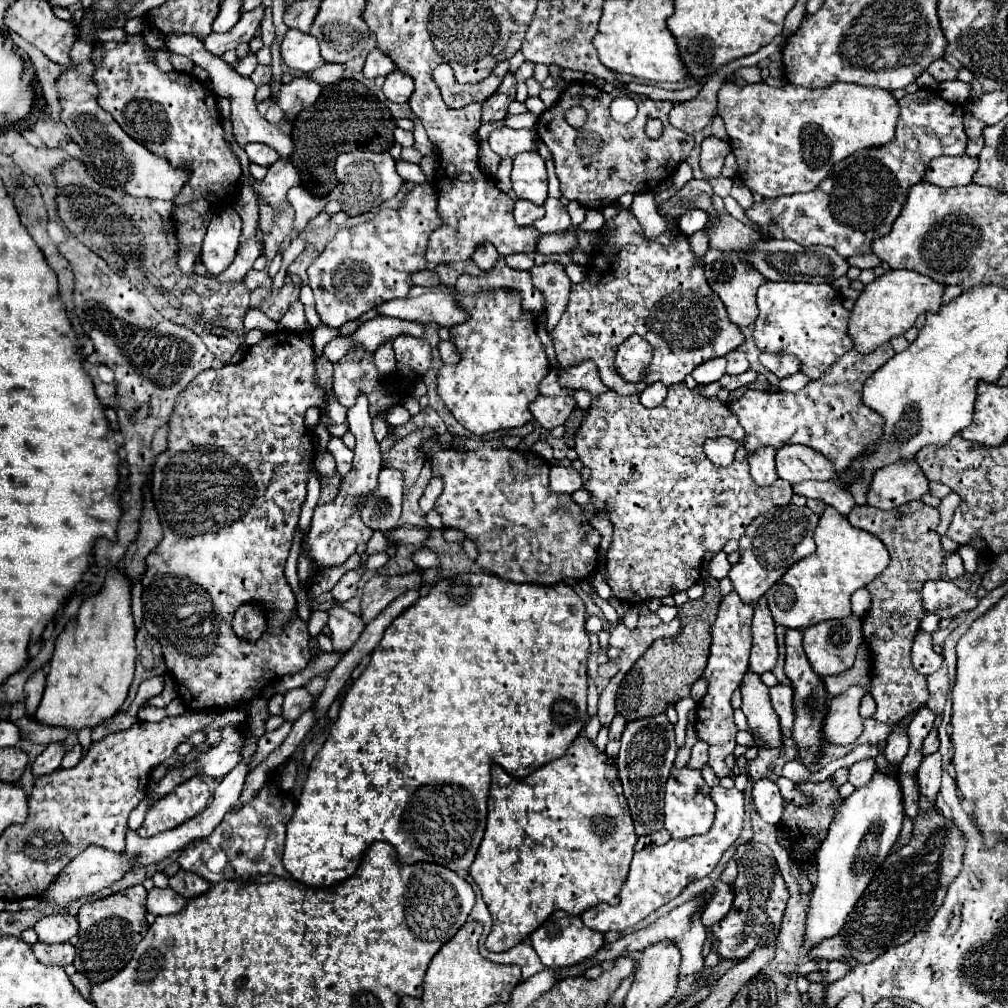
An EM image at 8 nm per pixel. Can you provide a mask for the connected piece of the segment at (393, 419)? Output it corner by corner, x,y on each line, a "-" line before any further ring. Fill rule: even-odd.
398,404
396,408
392,406
390,410
386,410
386,420
390,422
390,426
400,426
400,424
410,420
410,414
408,414
408,410
402,404

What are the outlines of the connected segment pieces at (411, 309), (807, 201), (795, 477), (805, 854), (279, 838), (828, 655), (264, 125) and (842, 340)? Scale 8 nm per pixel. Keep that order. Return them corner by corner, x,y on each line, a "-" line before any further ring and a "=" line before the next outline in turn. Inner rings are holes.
444,290
426,292
418,298
396,298
392,302
382,302
374,306
380,316
394,316
412,322
436,322
440,326
454,326
456,322
464,322
468,318
462,310
458,310
456,298
446,294
=
920,88
916,94
906,94
902,100
898,100
898,104
900,104
900,118
896,126
896,138
892,142
878,148
864,148
844,158
832,168
828,178
810,192
764,198
762,202
754,202
748,210
744,210
746,216
772,238
790,238
802,246
812,246
812,244
830,246
842,258
870,254
872,242
892,230
892,224
906,202
908,188
912,188
922,180
924,166
936,156
944,156
944,154
960,156
966,152
962,104
952,104
944,100
938,94
938,90
928,90
928,88
=
784,444
776,452
776,470
782,480
798,484
804,480
836,478
834,464
818,450
802,444
=
826,778
822,782
800,782
798,790
800,790
800,794
808,796
808,800
810,798
812,800
806,806
794,806
792,802
784,802
780,828
788,834
788,840
792,846
792,854
794,854
792,856
792,876
800,884
800,892
808,892
808,890
812,890
812,882
810,882
808,872
806,872
806,864
808,864
806,860
810,860
810,856
814,856
816,850
820,848
822,840
828,834
828,826
830,826
836,810
842,806
844,798
838,794
838,786
834,784
832,778
=
262,788
258,796
254,796
248,804
242,804
238,810
230,810
224,820
214,828
214,832
208,838
194,840
184,848
178,856
178,862
184,870
200,874
208,882
216,884
220,880
248,880
250,876
258,874
276,874
282,878
288,878
288,870
284,870
282,864
282,852
284,852
284,834
286,834
286,822
290,820
294,812
294,804
284,802
280,788
-
216,854
226,854
226,866
220,872
210,872
206,862
=
856,616
844,618
844,620
826,620
820,624
814,624
804,630
804,652
808,656
808,662
812,670
818,676
830,676
830,674
840,674
848,670
854,664
854,654
864,640
862,636
862,622
=
170,34
170,36
166,38
166,46
168,46
172,52
184,54
184,56
188,56
190,60
194,60
198,66
202,66
202,68
210,74
214,92
216,92
218,96
226,96
226,98
232,102
230,120
232,120
232,124
234,124
234,136
236,136
236,142
240,144
240,148
244,148
248,142
262,142
262,144
268,144
268,146
272,146
274,150
278,150
280,156
286,156
286,158
288,158
288,156
292,154
292,138
290,138
288,134
282,134
282,132
280,132
280,126
268,124
268,122
258,114
256,102
254,102
256,86
254,86
252,78
240,76
226,60
222,60
222,56
208,52
198,38
=
772,282
758,288
756,304
760,316
754,324
754,342
760,352
790,354
802,362
802,372
818,380
854,342
848,334
850,312
844,308
838,292
830,284
810,282

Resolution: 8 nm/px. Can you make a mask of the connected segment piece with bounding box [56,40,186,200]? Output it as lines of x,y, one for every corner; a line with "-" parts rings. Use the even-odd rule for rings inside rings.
78,40
74,42
70,50
70,66
64,74
60,74
56,88
60,98
60,120
68,130
68,136
72,142
80,146
82,164
86,166
90,178
100,182
102,186
124,190
132,196
146,196
146,198
160,198
160,200
172,200
180,186
186,182
186,174
176,170
174,166
168,166
164,158
144,150
136,140
132,140
116,120
112,120
112,114
102,110
98,106
98,86
92,80
94,64
90,60
92,46
88,42

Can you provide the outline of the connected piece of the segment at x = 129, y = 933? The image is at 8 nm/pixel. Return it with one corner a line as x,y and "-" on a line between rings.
142,884
120,890
96,902
86,902
78,912
80,932
74,958
76,970
82,972
92,984
104,982
114,974
118,974
130,962
136,944
144,938
148,930
144,914
146,914
146,888

